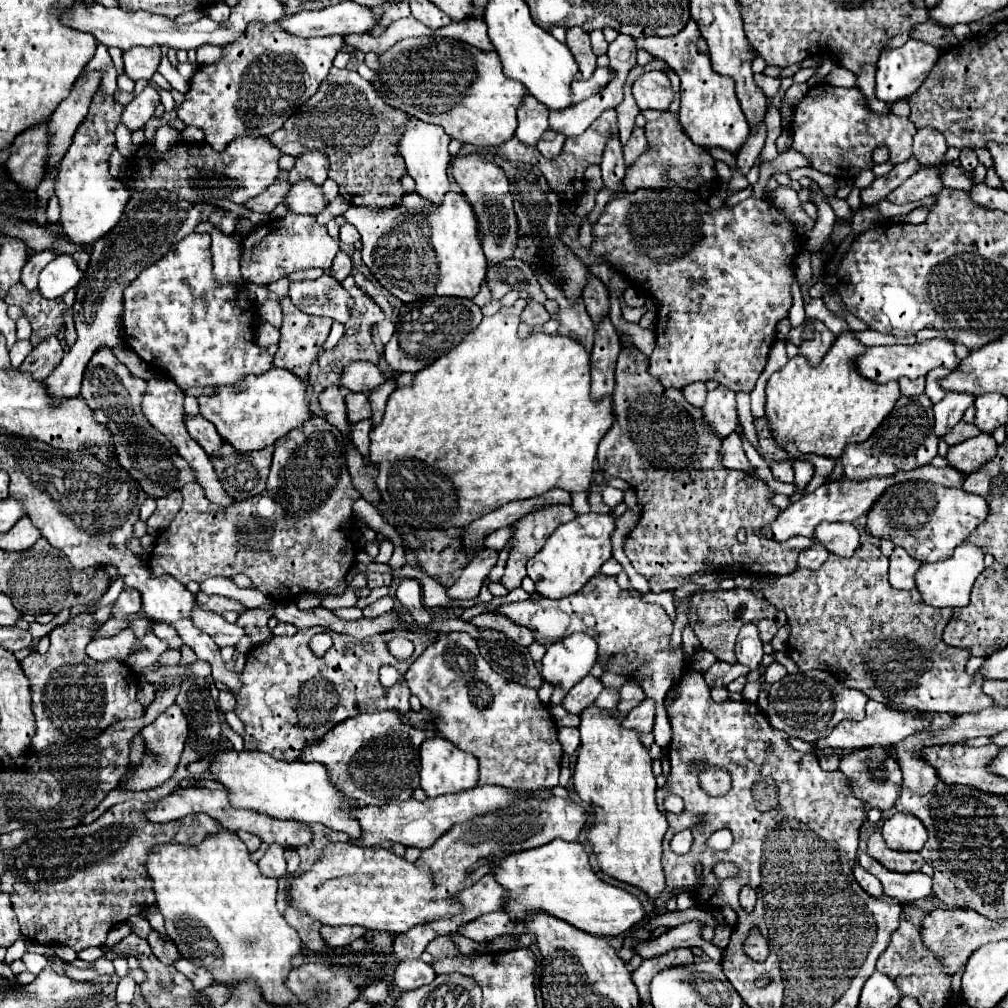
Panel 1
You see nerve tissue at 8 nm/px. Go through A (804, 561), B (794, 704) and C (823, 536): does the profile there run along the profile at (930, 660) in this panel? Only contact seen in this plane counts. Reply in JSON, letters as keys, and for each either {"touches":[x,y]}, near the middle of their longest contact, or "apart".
{"A":{"touches":[815,569]},"B":{"touches":[839,681]},"C":{"touches":[844,556]}}

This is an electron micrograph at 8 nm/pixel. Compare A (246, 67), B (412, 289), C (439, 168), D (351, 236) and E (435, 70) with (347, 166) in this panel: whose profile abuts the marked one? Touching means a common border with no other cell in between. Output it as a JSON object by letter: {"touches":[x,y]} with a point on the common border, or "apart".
{"A":{"touches":[317,89]},"B":{"touches":[381,209]},"C":{"touches":[399,149]},"D":"apart","E":{"touches":[386,102]}}

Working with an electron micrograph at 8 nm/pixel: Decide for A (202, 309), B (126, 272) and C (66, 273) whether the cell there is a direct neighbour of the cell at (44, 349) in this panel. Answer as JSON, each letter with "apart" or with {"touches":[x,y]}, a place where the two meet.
{"A":"apart","B":{"touches":[54,367]},"C":"apart"}

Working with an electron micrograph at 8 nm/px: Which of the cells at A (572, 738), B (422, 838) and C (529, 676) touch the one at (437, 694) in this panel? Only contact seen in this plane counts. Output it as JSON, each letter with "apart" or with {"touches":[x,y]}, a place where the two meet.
{"A":{"touches":[559,741]},"B":{"touches":[497,785]},"C":{"touches":[499,673]}}

